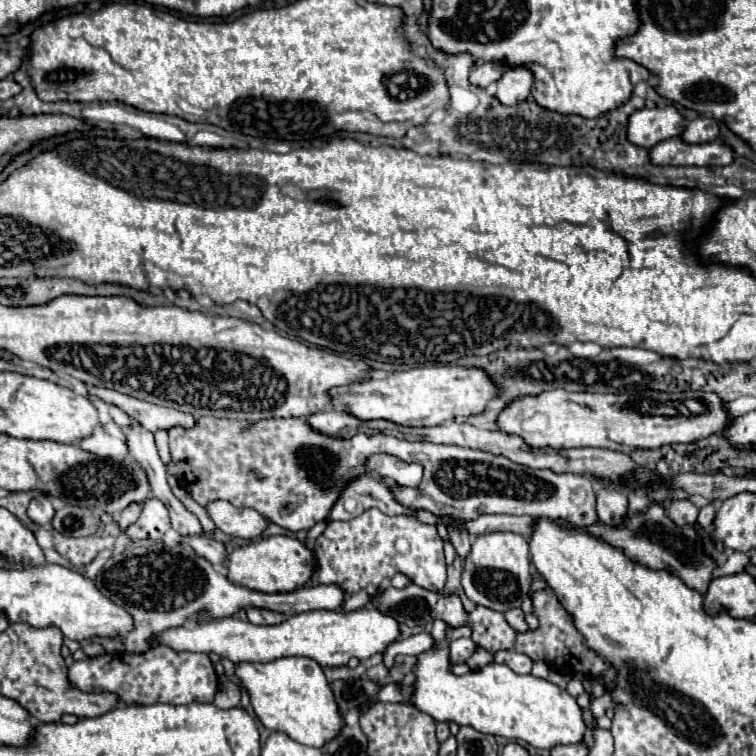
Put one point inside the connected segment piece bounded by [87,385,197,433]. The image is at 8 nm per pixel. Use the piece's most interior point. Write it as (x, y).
(152, 417)

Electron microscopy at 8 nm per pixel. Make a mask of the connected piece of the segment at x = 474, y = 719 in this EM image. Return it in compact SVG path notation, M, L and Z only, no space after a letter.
M433 621L431 635L435 645L417 655L413 667L415 683L413 693L409 695L409 701L417 711L427 713L435 721L457 723L461 727L471 725L485 735L523 739L537 749L551 749L555 743L569 745L583 741L587 727L581 717L581 707L565 689L549 683L547 679L517 675L507 665L499 663L489 663L457 677L451 671L453 663L445 629L447 627L443 621Z

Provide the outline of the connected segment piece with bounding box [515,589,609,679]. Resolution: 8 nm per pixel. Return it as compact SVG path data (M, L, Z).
M551 589L533 593L533 609L539 619L539 629L527 631L527 633L517 633L515 651L529 655L533 661L543 659L551 669L557 669L563 673L581 671L591 679L595 679L601 671L609 669L609 665L605 665L605 661L601 661L593 651L589 651L585 647L583 637L577 633L577 629L573 629L573 621L569 617L569 613L565 609L561 609L561 605L559 605L557 597L553 597Z

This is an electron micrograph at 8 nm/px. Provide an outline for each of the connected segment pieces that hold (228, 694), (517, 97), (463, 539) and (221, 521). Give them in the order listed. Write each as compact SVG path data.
M221 675L221 693L217 693L213 703L221 709L229 709L233 705L239 705L239 699L241 699L239 687L233 685L225 675Z
M505 69L501 79L497 81L497 93L495 99L501 105L517 105L527 99L533 85L533 73L529 69Z
M449 529L449 535L451 535L451 543L453 543L457 555L461 559L467 559L469 553L471 553L471 537L469 537L469 533L457 533L455 529Z
M211 501L205 509L215 527L231 537L255 539L267 527L265 519L255 509L239 509L227 501Z

